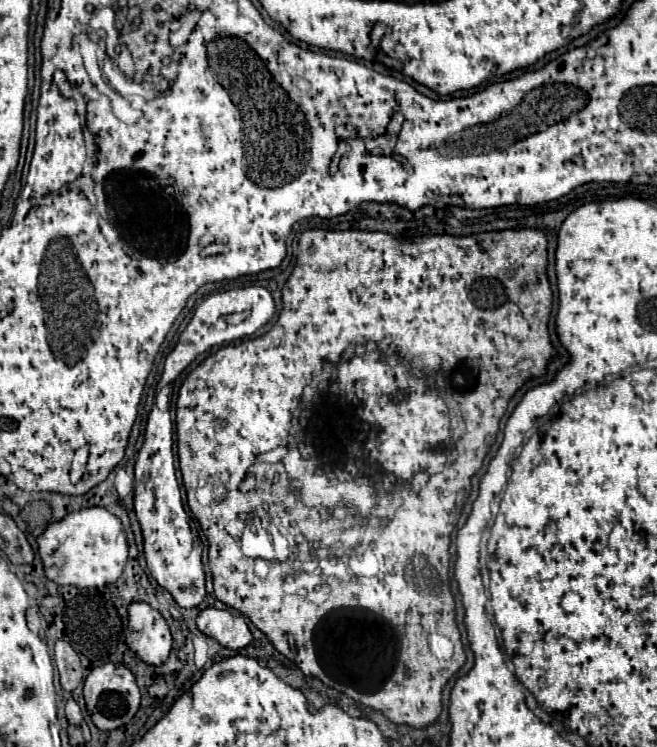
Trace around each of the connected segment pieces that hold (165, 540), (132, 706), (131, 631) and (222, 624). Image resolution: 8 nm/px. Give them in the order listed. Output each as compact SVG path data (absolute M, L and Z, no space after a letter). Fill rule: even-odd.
M153 405L144 433L144 445L136 461L136 487L134 509L144 537L144 557L150 575L160 587L170 591L180 607L196 607L206 595L204 569L202 569L202 543L190 527L190 517L180 499L180 487L174 469L173 423L169 411L163 412Z
M106 663L90 671L90 675L84 681L84 699L86 709L94 721L94 725L102 731L112 731L118 727L124 727L138 711L140 707L140 689L136 685L136 679L132 671L126 665L120 663Z
M134 601L128 605L126 643L144 663L162 665L170 655L172 635L160 611Z
M206 607L196 617L198 629L228 649L242 649L252 641L246 619L228 609Z

